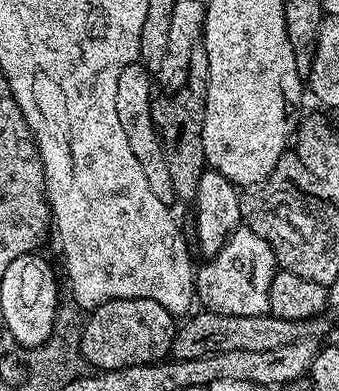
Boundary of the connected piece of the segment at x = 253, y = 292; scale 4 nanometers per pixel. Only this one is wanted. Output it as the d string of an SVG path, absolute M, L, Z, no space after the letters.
M246 227L232 232L228 242L215 253L214 259L195 270L196 297L201 306L226 315L262 315L268 312L270 285L278 271L276 256L264 237Z

